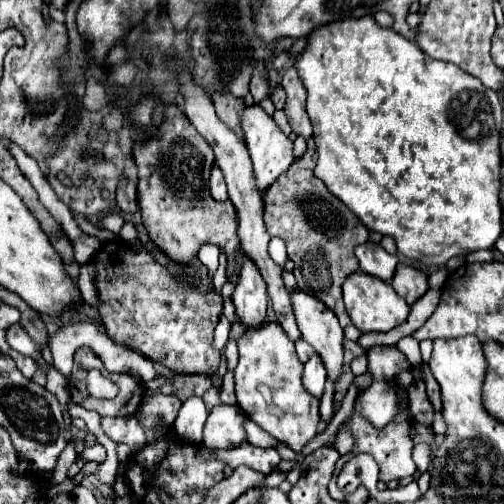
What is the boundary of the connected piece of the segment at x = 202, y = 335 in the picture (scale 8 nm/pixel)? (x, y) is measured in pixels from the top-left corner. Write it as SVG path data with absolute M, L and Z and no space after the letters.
M126 241L102 243L94 263L100 319L116 343L138 349L144 357L174 373L216 377L220 353L212 343L222 313L220 295L200 295L190 287L180 287L144 249L132 253Z

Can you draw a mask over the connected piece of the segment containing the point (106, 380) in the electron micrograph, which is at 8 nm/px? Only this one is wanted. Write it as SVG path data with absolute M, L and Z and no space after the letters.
M92 369L88 373L88 391L100 399L114 399L118 395L116 383L110 377L104 377L98 369Z

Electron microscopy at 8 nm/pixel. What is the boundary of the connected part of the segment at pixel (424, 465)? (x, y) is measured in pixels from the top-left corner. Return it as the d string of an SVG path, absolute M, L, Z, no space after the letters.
M426 443L414 445L412 457L414 457L414 463L416 463L416 467L418 467L420 473L428 471L428 467L430 467L430 463L432 463L432 449L430 449L430 445L426 445Z

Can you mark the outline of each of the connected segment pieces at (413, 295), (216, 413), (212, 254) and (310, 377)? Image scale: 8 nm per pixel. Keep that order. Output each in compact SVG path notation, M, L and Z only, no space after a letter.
M400 263L396 267L396 275L392 277L390 285L394 287L394 291L408 303L412 305L416 299L420 299L426 291L428 291L428 277L424 273L420 273L418 269Z
M218 403L208 415L202 443L210 449L232 449L240 445L242 441L246 441L244 421L246 415L240 407Z
M202 245L200 253L198 253L198 259L204 263L204 267L208 271L210 285L212 285L212 279L214 279L216 269L218 269L218 257L220 257L220 249L216 245Z
M312 355L304 363L302 383L304 383L304 389L308 393L312 393L312 397L322 399L322 395L324 395L324 383L326 383L326 369L324 369L322 359L318 355Z

